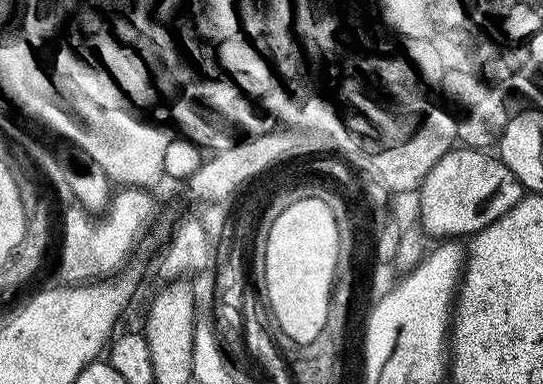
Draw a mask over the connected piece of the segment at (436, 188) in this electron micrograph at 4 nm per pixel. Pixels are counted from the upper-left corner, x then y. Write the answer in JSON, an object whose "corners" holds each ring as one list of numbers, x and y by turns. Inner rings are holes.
{"corners":[[457,146,446,152,418,188,422,226,430,239,471,236,501,219,520,203,525,189,503,160,492,153]]}

